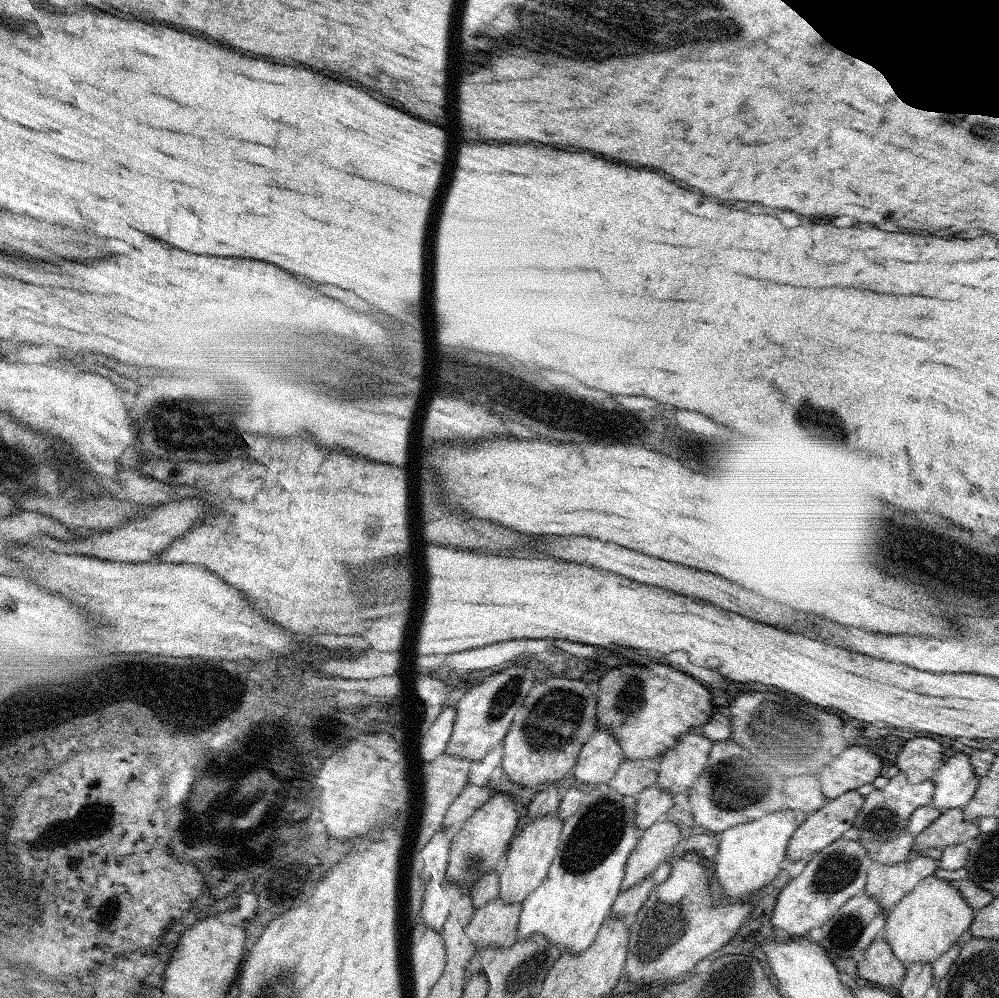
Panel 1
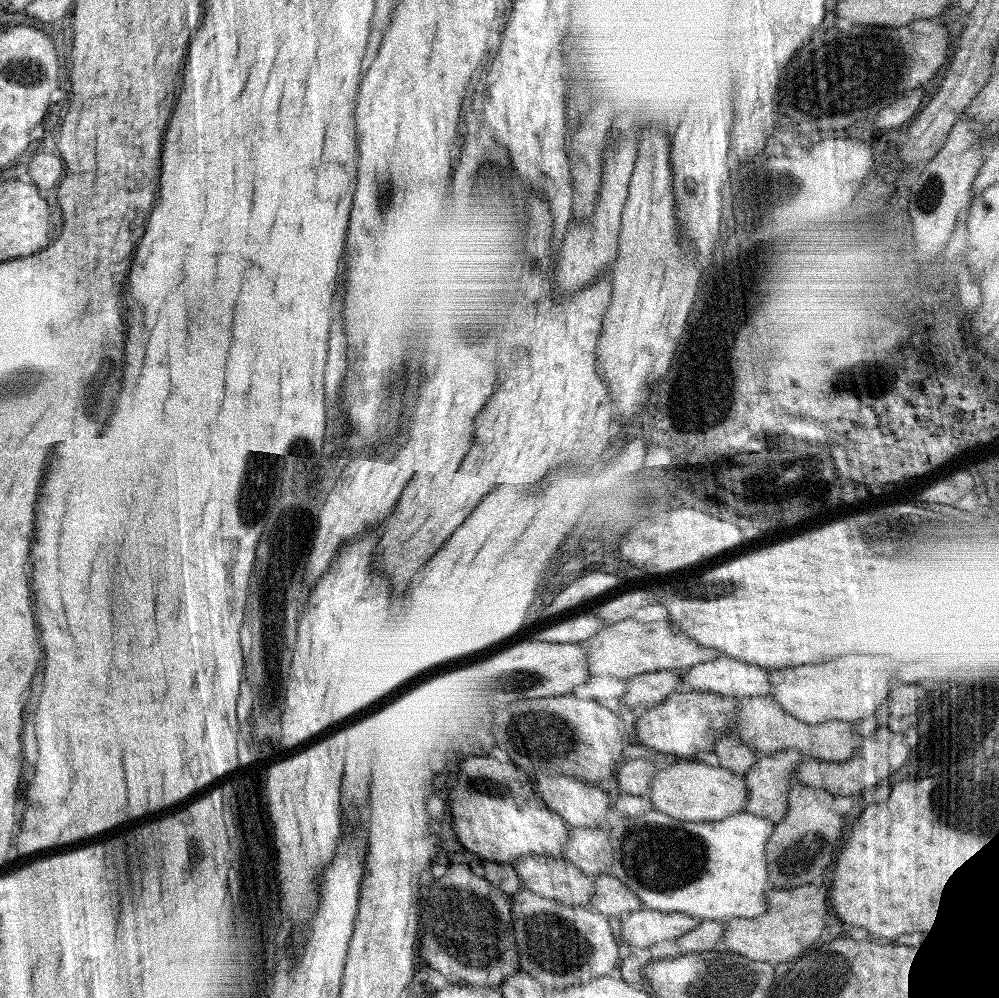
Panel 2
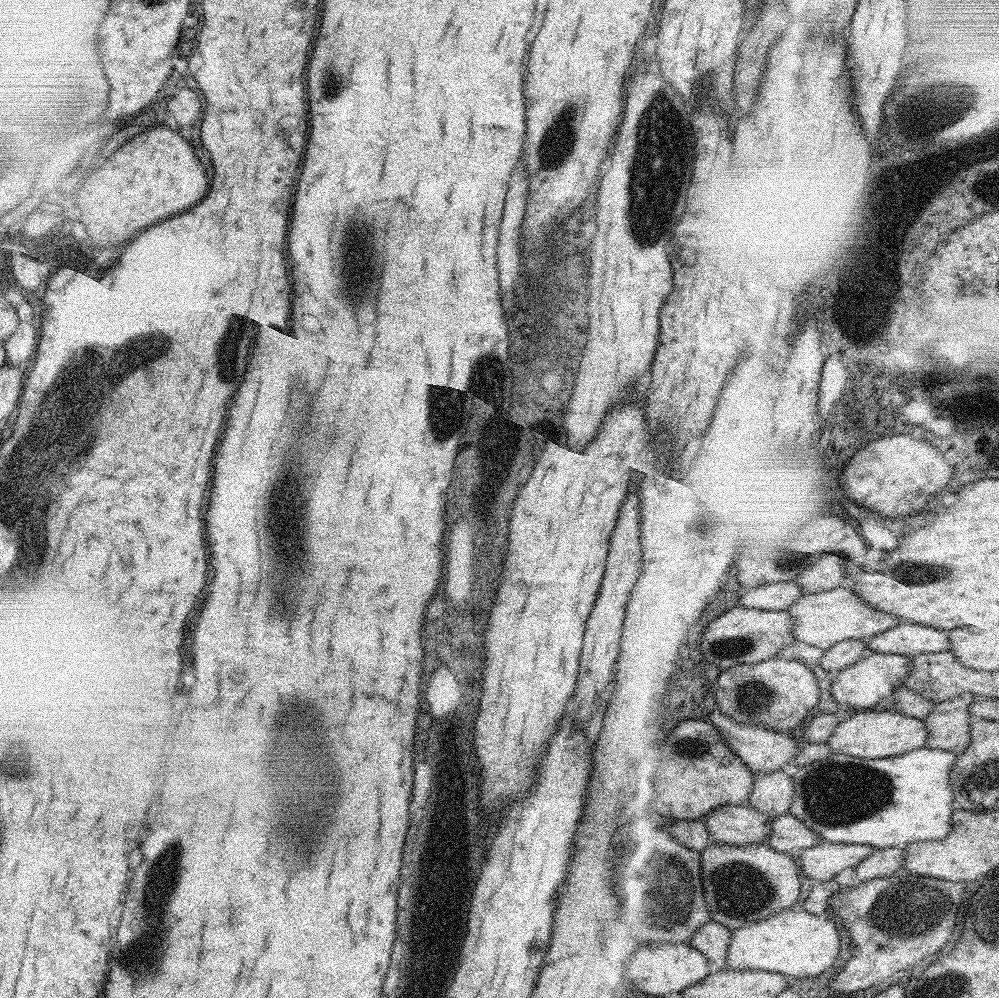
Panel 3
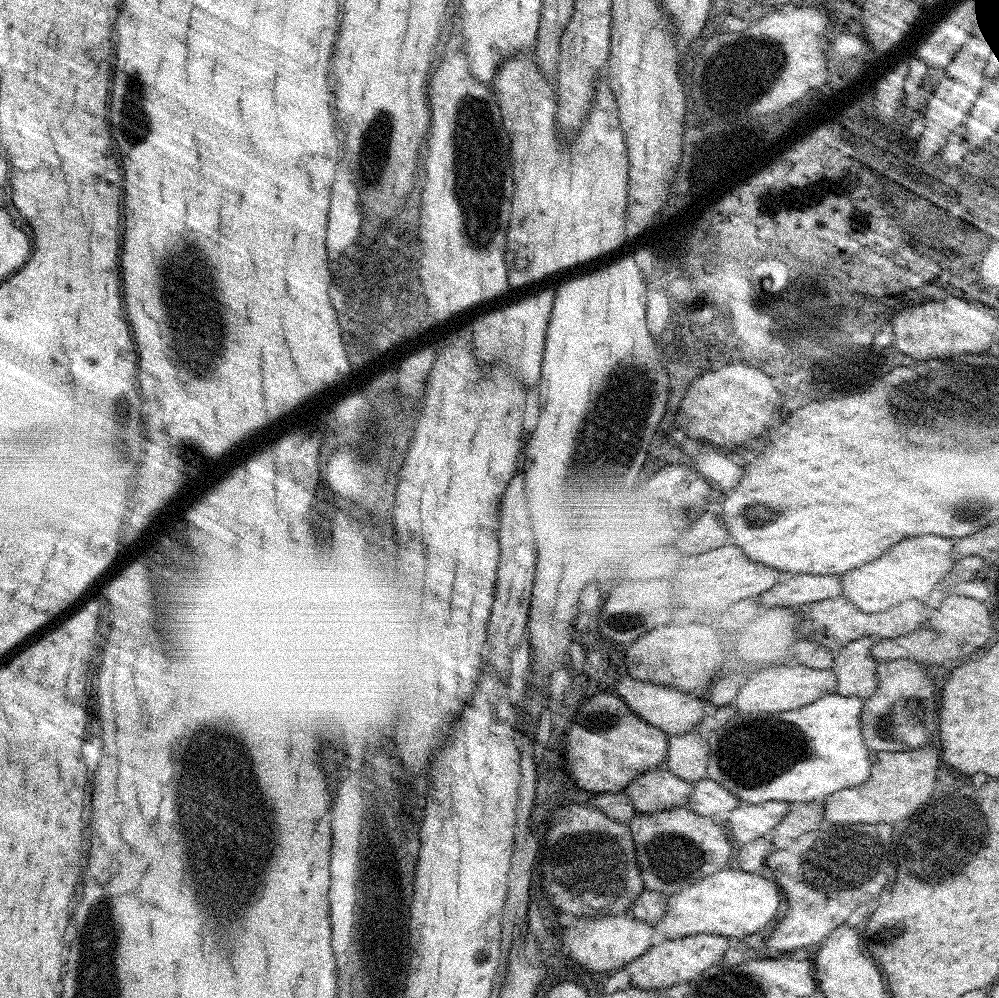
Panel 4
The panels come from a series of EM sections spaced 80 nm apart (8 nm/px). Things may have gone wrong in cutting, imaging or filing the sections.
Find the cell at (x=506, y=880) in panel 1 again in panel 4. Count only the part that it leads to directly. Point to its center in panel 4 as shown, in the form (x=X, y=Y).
(x=783, y=689)

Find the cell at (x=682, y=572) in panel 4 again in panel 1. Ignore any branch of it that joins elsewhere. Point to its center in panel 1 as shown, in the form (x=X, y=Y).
(x=434, y=786)

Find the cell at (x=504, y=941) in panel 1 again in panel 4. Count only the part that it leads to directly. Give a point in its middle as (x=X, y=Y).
(x=857, y=670)

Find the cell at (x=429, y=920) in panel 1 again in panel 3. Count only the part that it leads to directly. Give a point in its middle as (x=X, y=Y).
(x=912, y=639)

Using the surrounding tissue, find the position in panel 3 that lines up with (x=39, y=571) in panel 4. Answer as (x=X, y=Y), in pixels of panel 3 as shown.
(x=135, y=483)

